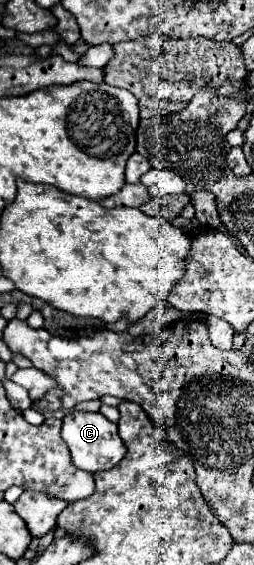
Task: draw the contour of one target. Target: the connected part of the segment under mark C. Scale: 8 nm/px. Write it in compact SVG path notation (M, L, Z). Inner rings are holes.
M70 412L62 418L62 440L66 442L72 462L86 472L98 472L98 470L110 470L114 468L124 456L126 446L118 438L118 426L104 418L100 412Z

